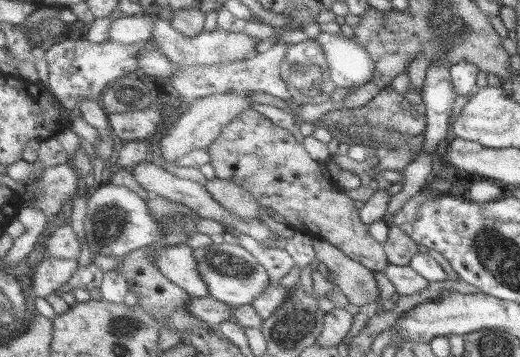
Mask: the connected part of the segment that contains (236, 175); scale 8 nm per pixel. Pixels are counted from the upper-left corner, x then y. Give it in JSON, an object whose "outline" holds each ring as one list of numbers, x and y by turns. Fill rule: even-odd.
{"outline":[[249,108,220,130,220,138,208,150,212,153,212,166,218,178,232,180,248,189,258,198,262,206,273,213,281,214,286,222,298,231,321,236,368,270,384,271,389,265,384,245,370,235,369,227,363,224,359,210,354,208,354,200,348,198,344,192,340,192,334,186,334,182,322,174,320,162,314,160,313,155,294,136,293,131,278,126,278,123,267,118,261,111]]}

